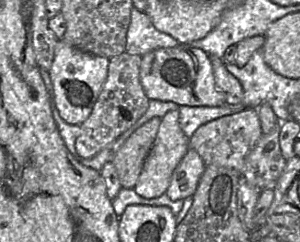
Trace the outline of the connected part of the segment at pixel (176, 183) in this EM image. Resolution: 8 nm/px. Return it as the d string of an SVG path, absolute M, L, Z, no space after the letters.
M189 148L172 173L170 184L165 194L173 201L192 197L206 164L192 148Z

